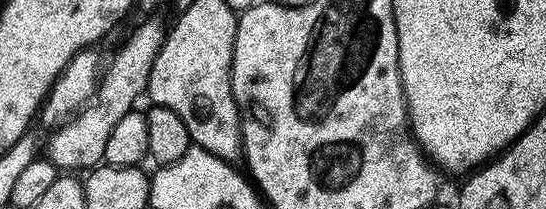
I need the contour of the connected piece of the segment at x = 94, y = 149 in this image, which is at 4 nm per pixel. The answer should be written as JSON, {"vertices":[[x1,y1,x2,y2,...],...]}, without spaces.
{"vertices":[[152,19,144,22,129,39,128,43,117,53,109,69,105,70,92,106,79,114,77,119,57,128,46,151,46,157,62,173,77,174,76,171,92,171,103,164,106,145,110,135,118,127,122,118,133,114,138,99,145,96,152,76,153,63,164,47,167,30,161,23]]}

